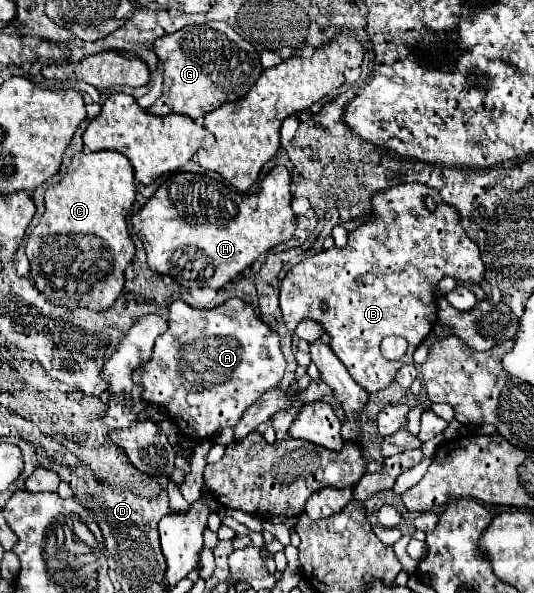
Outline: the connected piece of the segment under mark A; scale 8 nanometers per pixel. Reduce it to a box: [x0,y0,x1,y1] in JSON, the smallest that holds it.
[135,298,285,440]

